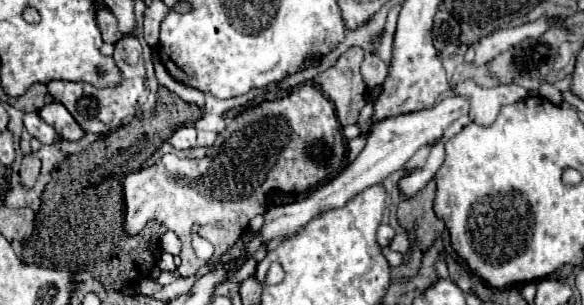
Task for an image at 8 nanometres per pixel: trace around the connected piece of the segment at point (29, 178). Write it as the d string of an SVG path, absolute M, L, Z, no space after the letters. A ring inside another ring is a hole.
M33 155L23 157L19 175L21 175L21 185L23 185L25 189L31 189L31 187L35 185L35 179L37 179L37 175L39 175L39 169L41 169L41 161L39 161L39 159L35 159Z

